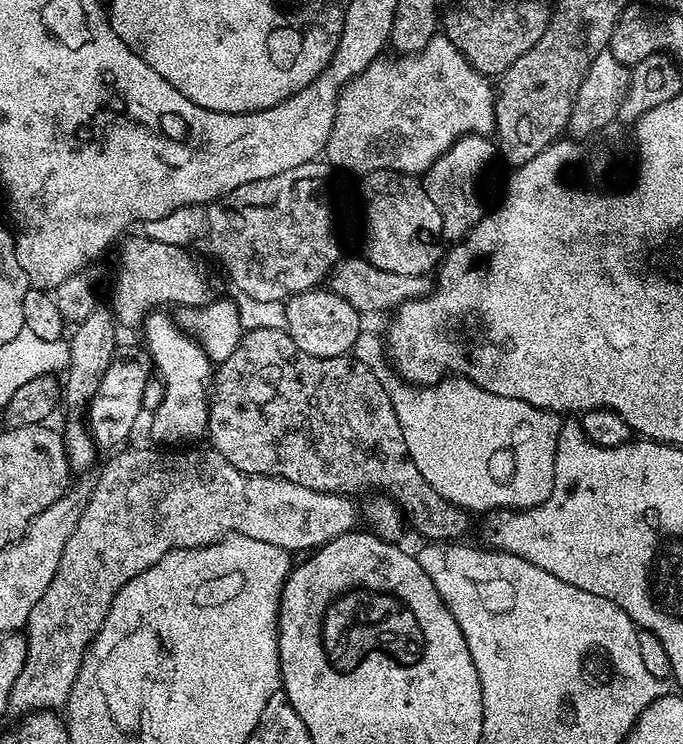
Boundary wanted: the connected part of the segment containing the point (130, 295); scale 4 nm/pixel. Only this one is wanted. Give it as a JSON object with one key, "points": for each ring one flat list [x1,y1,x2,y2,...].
{"points":[[129,235,122,243,120,250,120,260,118,262,118,270,114,280,114,288,112,290,112,309,115,319,128,326,136,327,141,325,150,312,157,308,165,307,166,303,176,304,175,306,200,308,202,305,212,304,213,301,219,299,223,293,221,278,212,275,209,268,200,262,191,252,189,247,170,246,169,243,158,242,152,240,145,235,140,236]]}

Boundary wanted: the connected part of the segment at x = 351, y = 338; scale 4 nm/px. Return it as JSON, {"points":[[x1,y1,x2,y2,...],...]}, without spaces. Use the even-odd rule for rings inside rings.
{"points":[[317,286,309,292,290,296,283,308,283,327,288,337,298,346,298,350,306,350,306,354,314,354,318,358,334,358,347,356,355,349,356,340,362,331,361,313,356,312,354,306,346,302,346,298,334,294,327,287]]}

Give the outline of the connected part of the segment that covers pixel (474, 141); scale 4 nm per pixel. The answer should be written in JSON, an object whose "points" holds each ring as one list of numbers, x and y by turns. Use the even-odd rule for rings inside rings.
{"points":[[461,136,423,173,422,183,426,194,430,194,430,202,434,202,438,214,442,214,445,241,463,240,468,231,479,222,482,209,476,201,476,183,479,182,484,167,491,162,492,155,495,157,497,152,497,145,488,136]]}

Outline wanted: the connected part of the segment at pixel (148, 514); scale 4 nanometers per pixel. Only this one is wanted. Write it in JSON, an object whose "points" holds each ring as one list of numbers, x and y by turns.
{"points":[[198,446,189,447,189,452,178,452,182,450,158,450,162,452,151,452,148,448,140,448,137,452,124,452,125,450,120,450,115,454,109,455,112,457,105,462,104,469,101,470,100,477,96,480,96,488,94,484,94,487,91,489,88,504,78,518,78,526,74,526,66,546,62,550,62,558,58,562,58,570,54,574,54,582,50,582,50,586,46,586,46,594,42,594,42,598,38,598,38,606,34,606,34,610,30,610,30,618,26,625,28,657,22,666,22,674,18,674,18,682,14,682,14,686,10,690,8,711,12,716,16,715,18,716,17,718,24,718,29,713,56,710,59,709,59,704,60,707,67,705,68,695,72,693,72,687,78,678,78,670,82,666,84,656,88,652,88,646,98,634,102,622,106,622,106,614,110,610,118,590,122,590,122,586,126,586,126,582,130,582,130,578,138,578,138,574,142,574,147,568,154,566,154,562,161,560,167,552,173,552,175,548,205,548,208,544,214,544,216,541,224,539,225,536,239,534,241,536,249,536,250,538,258,538,262,542,270,542,274,546,286,549,290,554,297,554,296,552,302,551,303,548,315,550,321,544,329,544,334,538,351,532,357,527,358,504,356,508,355,502,352,501,355,499,349,498,347,495,310,490,306,486,298,486,294,482,286,482,273,476,246,474,242,470,238,470,238,466,230,466,230,462,226,462,226,458,222,458,222,454,215,452,212,447,194,447]]}

